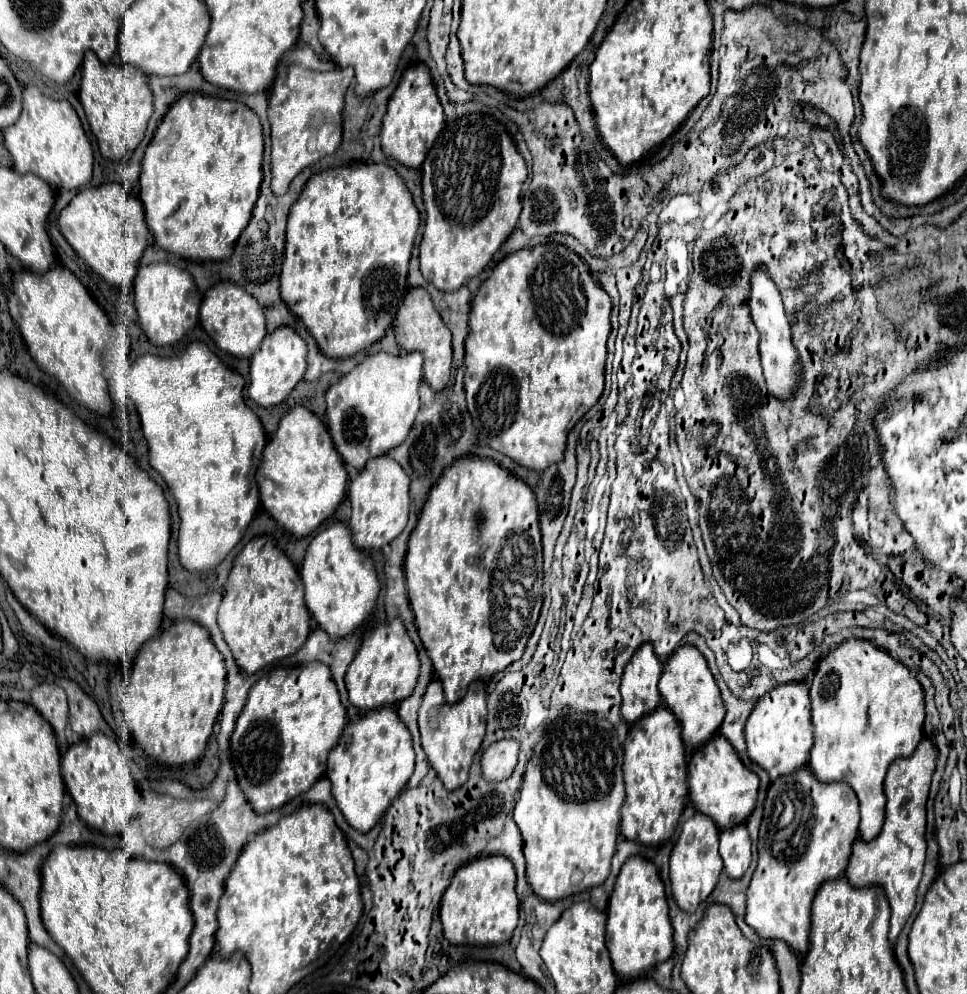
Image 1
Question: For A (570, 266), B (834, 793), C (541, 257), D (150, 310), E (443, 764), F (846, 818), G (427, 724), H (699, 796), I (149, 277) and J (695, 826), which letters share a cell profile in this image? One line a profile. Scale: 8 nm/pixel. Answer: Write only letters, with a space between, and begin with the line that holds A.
A C
B F
D I
E G
H
J

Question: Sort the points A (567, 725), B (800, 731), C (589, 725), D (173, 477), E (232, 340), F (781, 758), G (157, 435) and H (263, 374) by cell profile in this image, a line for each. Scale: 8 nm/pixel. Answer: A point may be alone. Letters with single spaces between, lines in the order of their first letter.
A C
B F
D G
E
H

